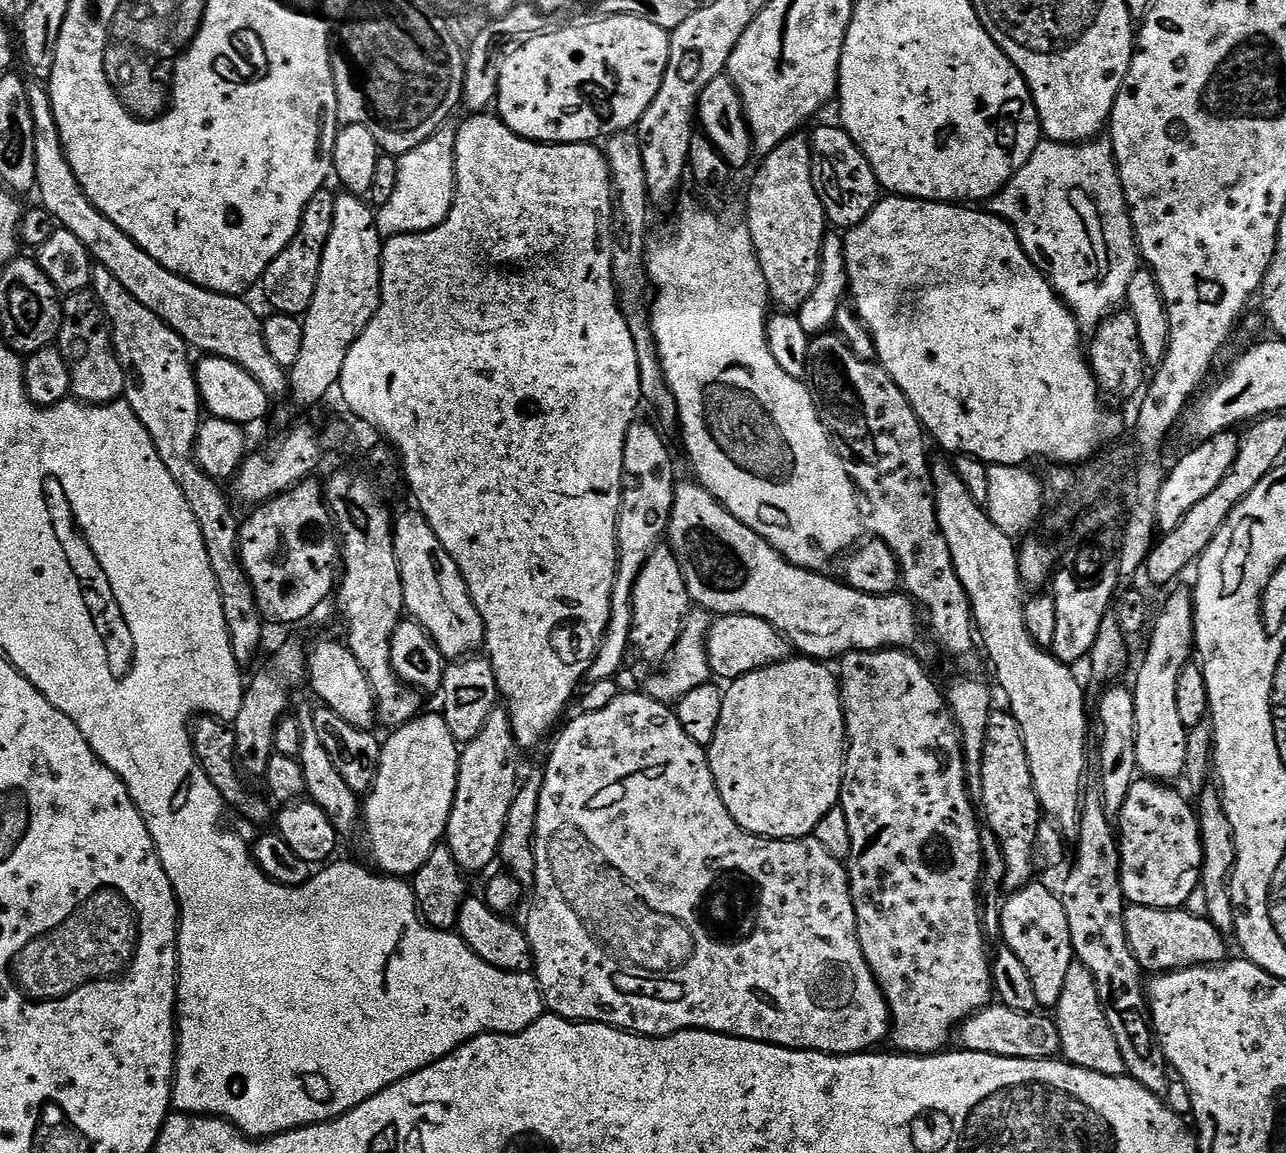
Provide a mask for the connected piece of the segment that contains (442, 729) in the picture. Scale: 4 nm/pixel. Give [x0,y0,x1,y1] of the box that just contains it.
[362,714,460,878]

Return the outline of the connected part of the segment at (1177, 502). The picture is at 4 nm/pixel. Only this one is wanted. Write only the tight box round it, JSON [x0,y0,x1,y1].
[1156,431,1239,533]

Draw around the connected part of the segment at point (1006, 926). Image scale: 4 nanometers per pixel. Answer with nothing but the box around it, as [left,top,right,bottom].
[1000,882,1074,1010]

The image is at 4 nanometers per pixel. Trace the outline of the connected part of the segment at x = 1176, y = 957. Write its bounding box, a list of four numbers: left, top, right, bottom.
[1124,904,1229,974]

